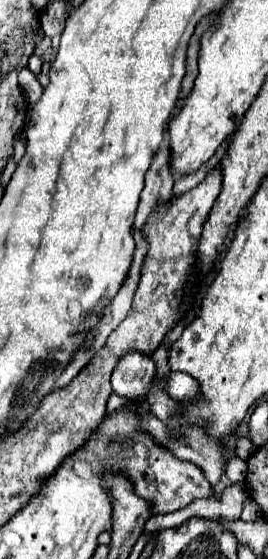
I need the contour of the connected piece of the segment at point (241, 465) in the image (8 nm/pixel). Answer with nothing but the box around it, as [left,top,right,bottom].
[226,458,246,482]

